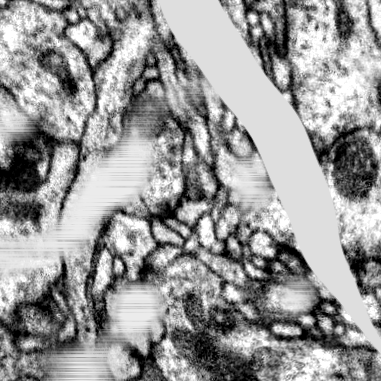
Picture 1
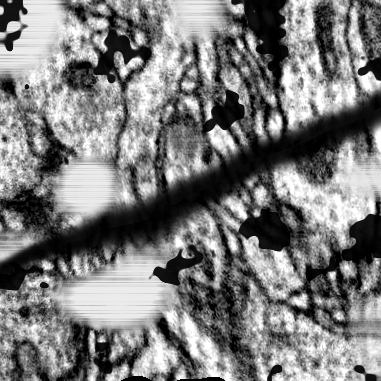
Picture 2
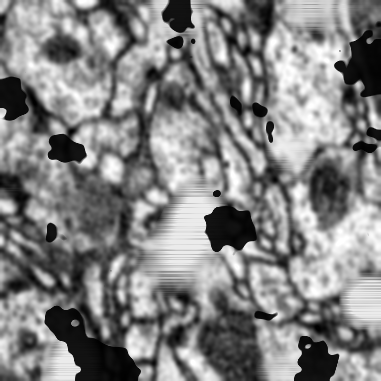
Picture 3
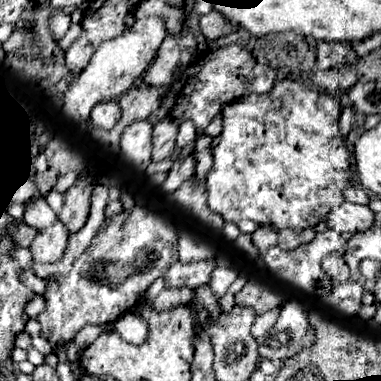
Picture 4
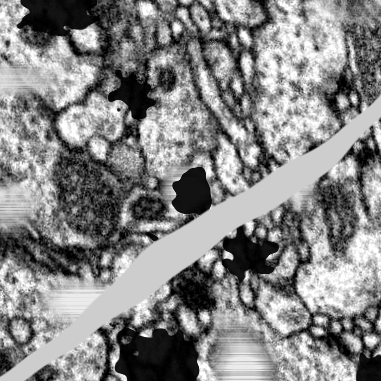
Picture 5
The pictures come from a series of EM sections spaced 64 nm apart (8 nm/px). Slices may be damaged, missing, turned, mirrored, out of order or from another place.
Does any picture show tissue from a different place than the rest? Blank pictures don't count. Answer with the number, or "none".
4

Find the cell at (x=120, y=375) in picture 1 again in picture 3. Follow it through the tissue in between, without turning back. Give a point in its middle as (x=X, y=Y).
(x=141, y=340)

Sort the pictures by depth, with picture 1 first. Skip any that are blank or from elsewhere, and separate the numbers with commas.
1, 2, 3, 5

